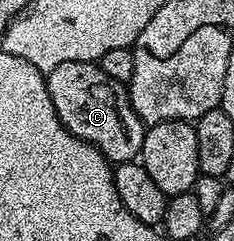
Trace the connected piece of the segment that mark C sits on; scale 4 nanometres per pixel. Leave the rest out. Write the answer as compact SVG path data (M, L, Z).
M88 60L60 62L60 66L45 73L45 77L52 106L63 128L100 150L111 165L129 164L139 159L147 125L142 123L131 106L127 85L116 82L116 78L108 78L97 63Z

